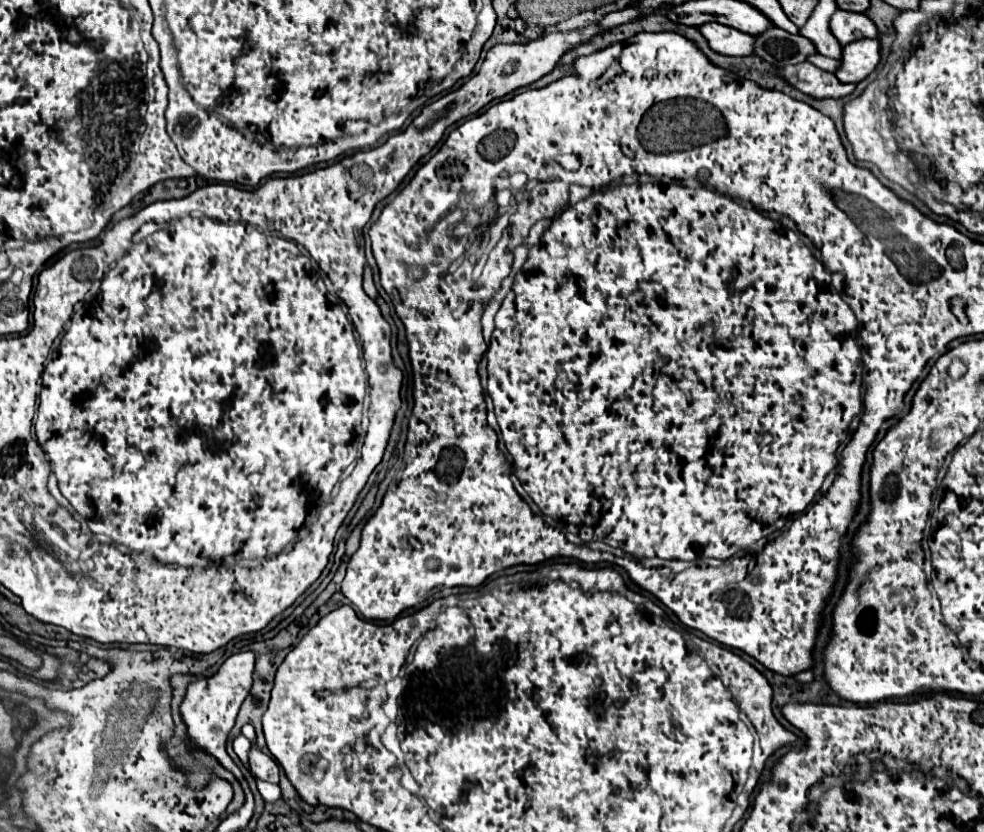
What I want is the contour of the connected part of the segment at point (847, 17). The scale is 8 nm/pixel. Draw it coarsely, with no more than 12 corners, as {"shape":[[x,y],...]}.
{"shape":[[836,11],[830,19],[842,43],[878,39],[878,27],[864,13]]}

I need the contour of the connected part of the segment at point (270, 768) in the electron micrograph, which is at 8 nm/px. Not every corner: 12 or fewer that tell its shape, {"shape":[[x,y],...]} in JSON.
{"shape":[[256,745],[248,751],[254,777],[278,783],[276,761]]}

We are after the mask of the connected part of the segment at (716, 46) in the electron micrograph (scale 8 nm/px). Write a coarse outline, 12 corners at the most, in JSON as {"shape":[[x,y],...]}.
{"shape":[[704,23],[700,31],[722,55],[754,55],[748,33]]}

